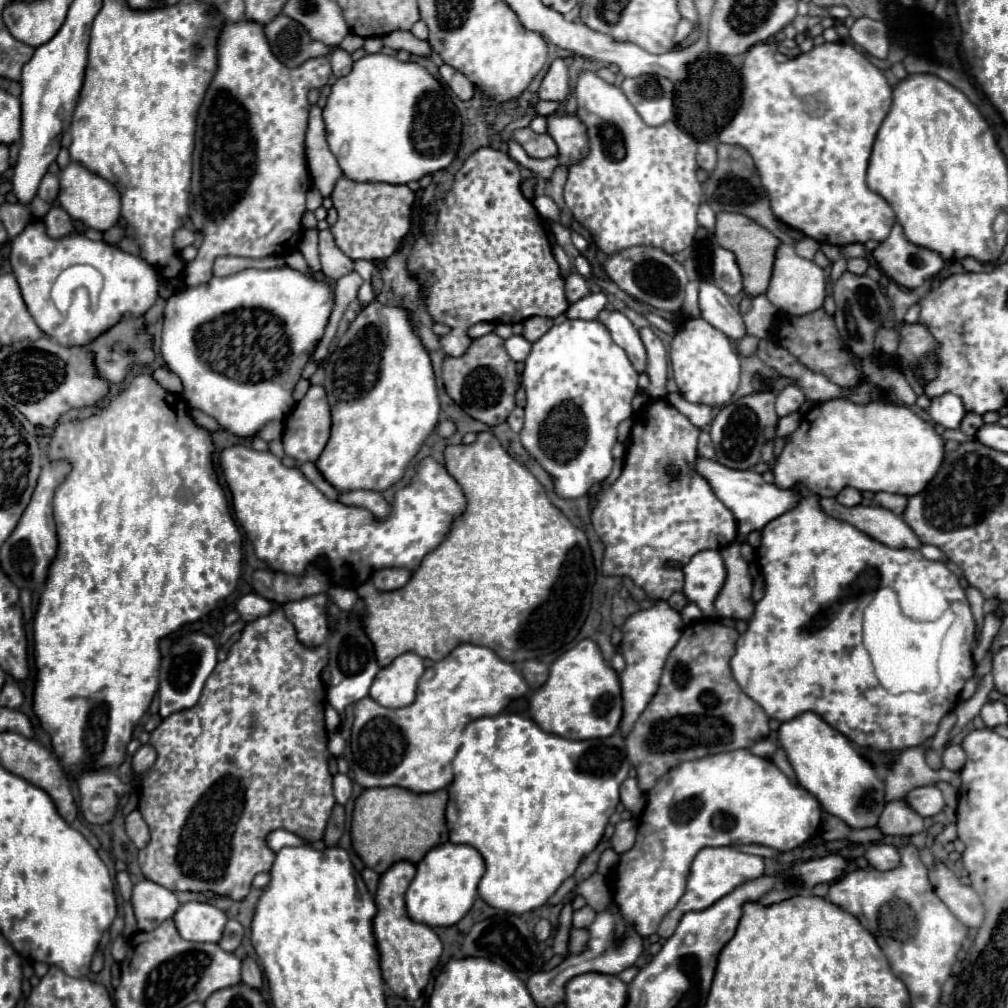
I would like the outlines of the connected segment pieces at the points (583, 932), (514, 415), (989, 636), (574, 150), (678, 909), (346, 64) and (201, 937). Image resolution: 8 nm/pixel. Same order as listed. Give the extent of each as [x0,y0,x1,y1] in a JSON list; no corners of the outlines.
[[568,927,588,955],[508,407,524,431],[980,613,1002,649],[546,113,588,169],[658,847,764,939],[330,47,354,77],[174,901,228,943]]

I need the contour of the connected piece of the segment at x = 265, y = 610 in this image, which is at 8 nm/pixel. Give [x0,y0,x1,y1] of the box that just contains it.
[236,593,276,623]

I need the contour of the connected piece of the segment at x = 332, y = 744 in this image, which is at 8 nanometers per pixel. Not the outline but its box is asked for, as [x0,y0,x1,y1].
[328,733,344,757]

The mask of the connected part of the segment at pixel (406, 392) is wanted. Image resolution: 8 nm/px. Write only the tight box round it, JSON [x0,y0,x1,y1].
[315,301,440,493]

